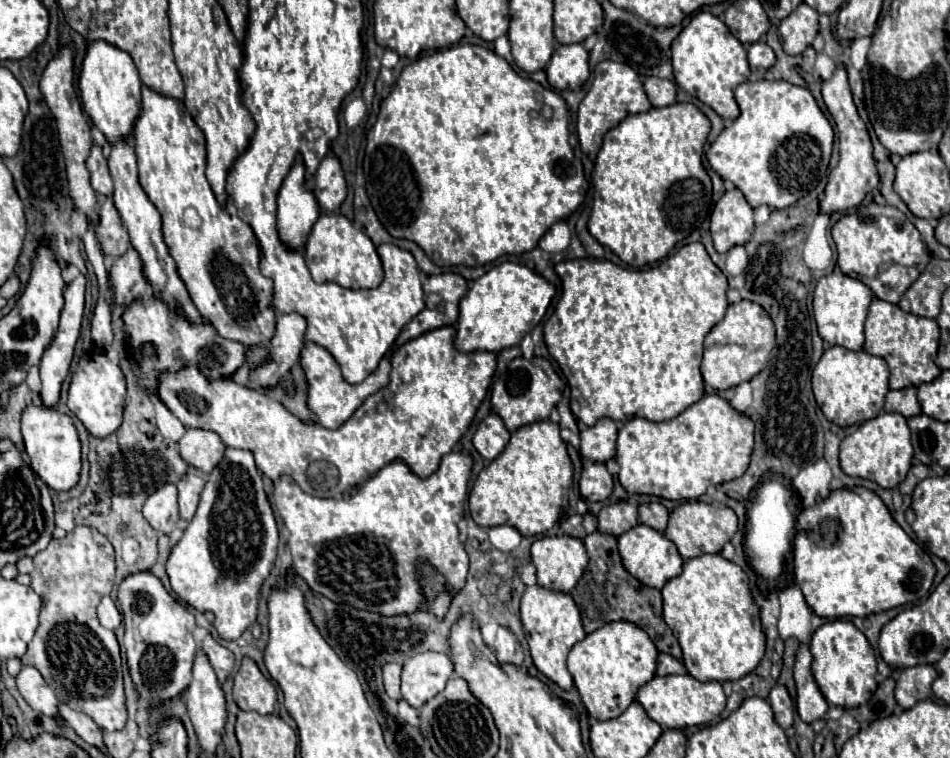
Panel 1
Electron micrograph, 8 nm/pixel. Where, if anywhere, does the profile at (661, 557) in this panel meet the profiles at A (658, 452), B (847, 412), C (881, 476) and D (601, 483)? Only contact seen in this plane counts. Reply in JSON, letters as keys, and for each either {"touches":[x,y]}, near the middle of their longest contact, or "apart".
{"A":"apart","B":"apart","C":"apart","D":"apart"}

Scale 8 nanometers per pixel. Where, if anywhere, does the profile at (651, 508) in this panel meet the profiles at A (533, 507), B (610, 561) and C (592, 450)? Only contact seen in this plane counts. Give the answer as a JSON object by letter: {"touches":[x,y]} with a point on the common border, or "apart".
{"A":"apart","B":"apart","C":"apart"}

